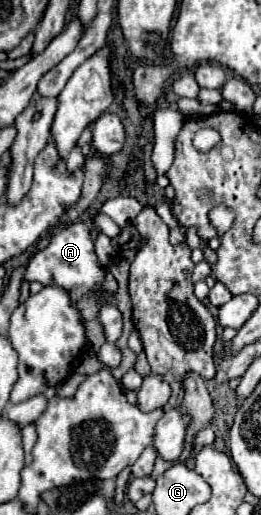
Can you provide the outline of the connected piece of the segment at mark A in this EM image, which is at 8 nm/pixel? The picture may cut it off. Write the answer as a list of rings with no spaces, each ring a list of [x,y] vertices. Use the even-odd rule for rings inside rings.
[[[89,217],[89,219],[79,219],[77,223],[53,235],[49,245],[45,249],[39,249],[31,257],[25,269],[25,281],[39,281],[41,285],[59,285],[71,293],[73,301],[79,301],[85,293],[89,293],[97,283],[103,281],[103,269],[97,261],[91,241],[91,231],[95,227],[97,227],[95,217]]]

